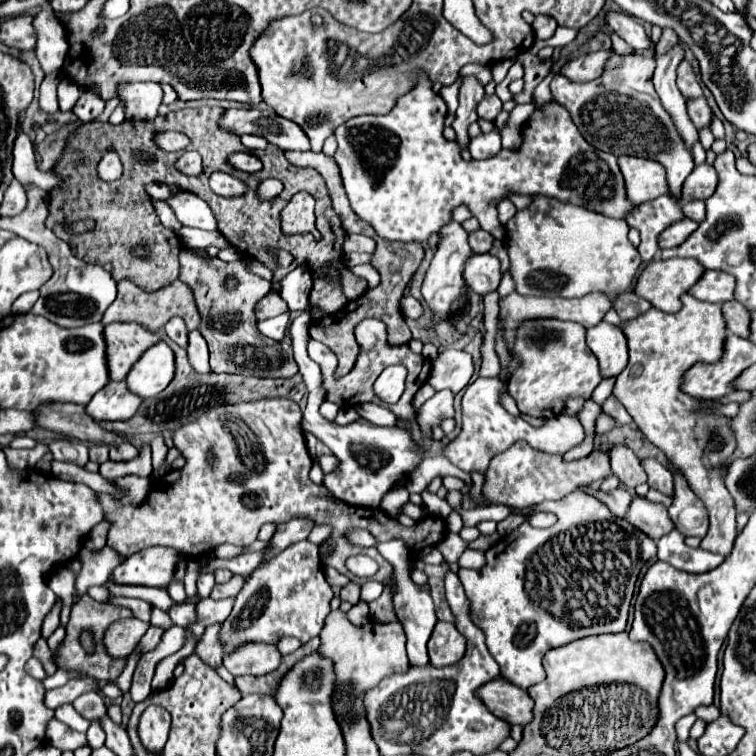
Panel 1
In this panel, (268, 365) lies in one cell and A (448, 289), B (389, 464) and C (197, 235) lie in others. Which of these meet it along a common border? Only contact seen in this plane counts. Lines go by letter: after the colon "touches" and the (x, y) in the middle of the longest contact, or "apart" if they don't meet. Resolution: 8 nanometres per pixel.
A: apart
B: touches (294, 357)
C: touches (193, 248)

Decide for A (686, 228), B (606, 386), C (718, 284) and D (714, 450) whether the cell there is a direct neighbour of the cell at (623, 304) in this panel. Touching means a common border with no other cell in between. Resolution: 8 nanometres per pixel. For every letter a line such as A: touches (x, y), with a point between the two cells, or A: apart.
A: apart
B: apart
C: apart
D: touches (639, 316)

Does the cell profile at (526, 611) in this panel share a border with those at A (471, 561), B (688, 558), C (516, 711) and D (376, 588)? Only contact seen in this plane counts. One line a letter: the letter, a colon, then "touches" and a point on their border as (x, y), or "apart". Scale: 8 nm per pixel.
A: touches (477, 568)
B: touches (655, 549)
C: touches (512, 683)
D: apart

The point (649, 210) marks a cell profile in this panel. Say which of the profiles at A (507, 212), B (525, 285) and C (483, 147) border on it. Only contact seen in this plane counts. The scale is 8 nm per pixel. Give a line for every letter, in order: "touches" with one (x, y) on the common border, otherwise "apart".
A: apart
B: touches (640, 256)
C: apart

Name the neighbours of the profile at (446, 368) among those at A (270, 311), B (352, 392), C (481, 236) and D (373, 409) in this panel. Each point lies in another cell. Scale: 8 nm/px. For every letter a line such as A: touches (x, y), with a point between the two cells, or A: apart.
A: apart
B: touches (430, 372)
C: apart
D: apart

